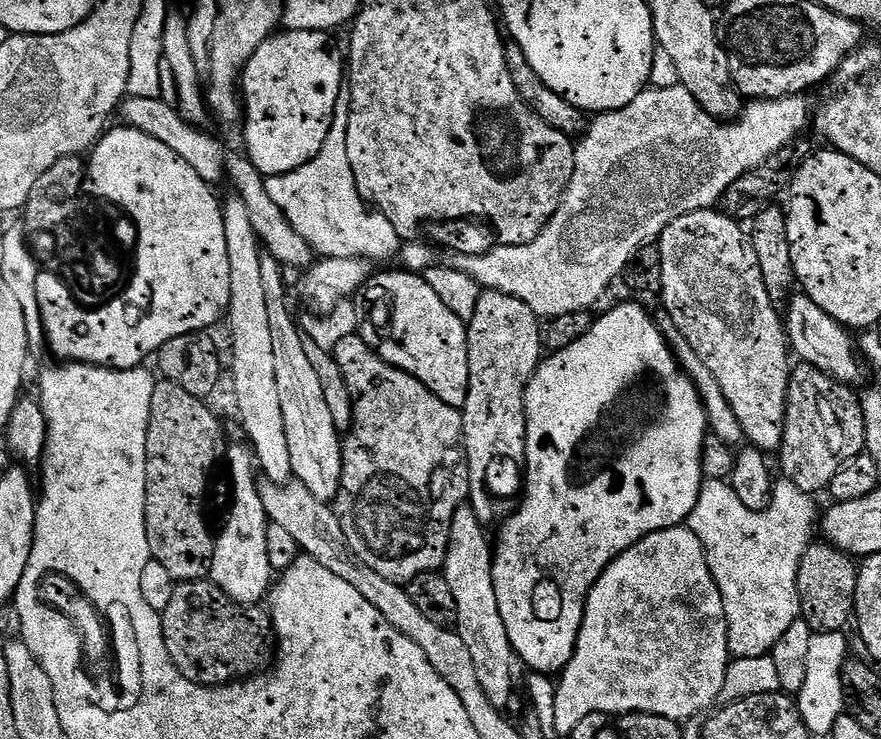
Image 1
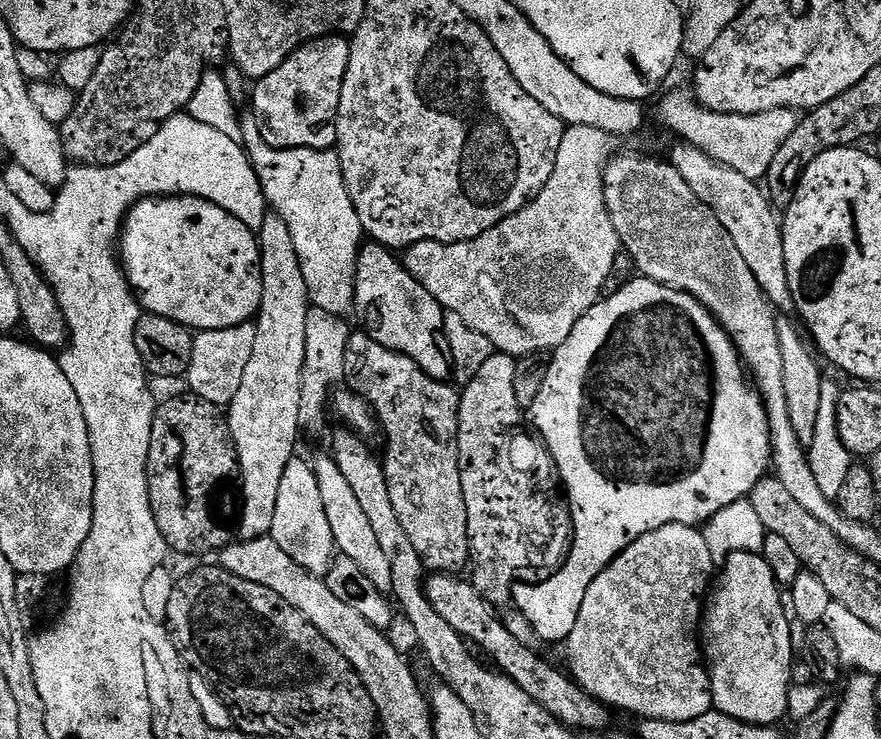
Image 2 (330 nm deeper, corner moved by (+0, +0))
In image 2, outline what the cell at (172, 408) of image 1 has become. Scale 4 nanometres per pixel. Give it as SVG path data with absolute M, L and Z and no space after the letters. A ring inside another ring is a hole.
M185 394L185 396L176 396L173 400L168 400L159 405L156 410L156 417L152 423L152 433L150 434L150 454L148 455L148 493L150 494L150 506L154 510L154 522L158 522L158 530L162 538L167 542L169 549L173 553L181 552L184 556L200 556L203 552L219 553L228 547L230 537L224 528L216 525L216 520L212 517L212 495L216 492L216 487L223 480L228 480L231 476L235 477L238 472L238 457L236 454L236 443L228 429L228 422L225 413L219 407L210 402L206 402L201 396Z

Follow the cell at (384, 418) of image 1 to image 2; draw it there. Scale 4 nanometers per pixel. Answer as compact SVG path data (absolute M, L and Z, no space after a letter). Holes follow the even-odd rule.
M363 330L353 331L352 337L346 346L346 370L344 379L347 387L356 395L361 396L372 408L372 413L376 416L379 431L384 431L384 454L382 452L382 463L386 474L386 486L390 486L390 502L394 502L394 511L398 513L398 522L402 522L402 527L406 530L414 550L422 558L425 569L432 574L456 574L460 567L469 563L468 555L468 519L466 518L466 498L462 494L462 474L458 466L458 410L460 409L460 392L451 383L430 378L410 358L398 354L394 350L386 350L386 346L378 346L374 338L370 338Z

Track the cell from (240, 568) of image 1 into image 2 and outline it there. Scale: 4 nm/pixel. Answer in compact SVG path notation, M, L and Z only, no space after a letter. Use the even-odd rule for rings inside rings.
M269 214L264 219L258 233L260 242L260 265L262 266L262 302L260 311L255 317L256 341L254 342L254 354L250 354L250 362L246 366L246 374L242 374L242 386L238 386L238 394L234 394L232 403L227 405L226 419L228 429L236 443L236 454L238 457L238 476L244 479L244 509L240 512L240 536L241 541L258 540L269 535L274 526L274 510L278 507L278 485L282 482L282 474L286 471L286 466L297 455L296 439L301 439L300 423L298 422L298 410L300 409L300 399L302 398L302 370L306 362L306 318L310 301L306 290L306 278L302 278L302 262L298 262L298 250L294 250L294 238L290 236L290 226L280 216Z

